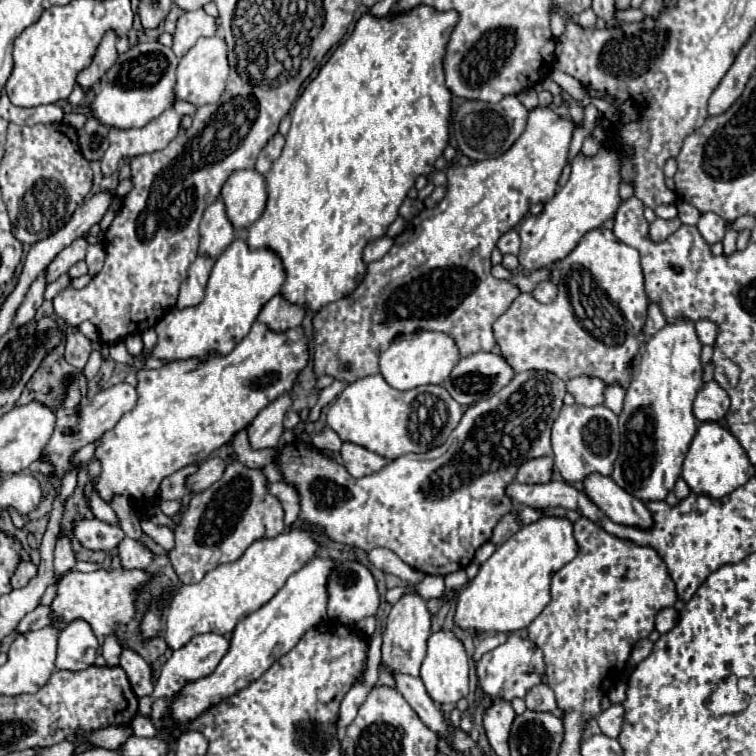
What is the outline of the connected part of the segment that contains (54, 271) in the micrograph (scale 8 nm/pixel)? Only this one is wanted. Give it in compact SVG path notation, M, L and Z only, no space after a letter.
M77 238L73 244L69 244L67 248L63 248L63 250L55 256L55 260L49 264L49 268L45 270L45 280L47 280L47 284L55 282L61 274L67 274L67 270L69 270L73 264L77 264L79 260L83 260L87 246L89 246L89 244L85 242L85 238Z

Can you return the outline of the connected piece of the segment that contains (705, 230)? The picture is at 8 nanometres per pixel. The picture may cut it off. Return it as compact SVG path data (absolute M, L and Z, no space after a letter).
M707 212L707 214L701 216L697 228L699 228L701 236L705 238L705 242L707 242L709 246L713 246L713 244L717 244L717 242L723 240L725 230L727 230L727 222L725 222L721 216L717 216L717 214L713 214L713 212Z

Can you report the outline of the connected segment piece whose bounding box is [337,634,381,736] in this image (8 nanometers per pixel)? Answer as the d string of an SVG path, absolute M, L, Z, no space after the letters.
M377 634L373 640L371 640L371 646L369 646L369 656L367 656L367 668L363 672L363 678L361 682L357 682L343 698L341 702L341 708L339 708L339 722L337 722L337 728L343 736L345 728L355 720L355 714L359 710L359 706L365 702L367 694L375 688L375 682L379 678L379 664L381 664L381 636Z

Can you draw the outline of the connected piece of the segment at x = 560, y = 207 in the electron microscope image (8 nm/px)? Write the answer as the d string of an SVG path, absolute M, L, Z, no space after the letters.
M601 148L595 156L587 158L577 154L571 164L571 176L567 184L545 204L545 208L537 216L527 216L521 222L519 236L521 236L521 252L519 252L519 266L525 270L537 268L551 268L555 262L563 260L581 238L589 232L599 228L603 222L611 220L621 204L619 200L619 156L609 148Z

